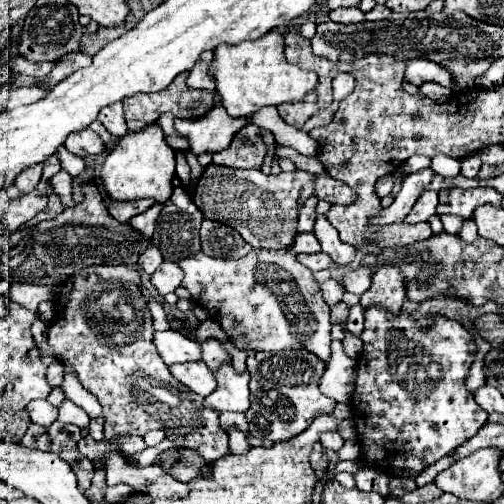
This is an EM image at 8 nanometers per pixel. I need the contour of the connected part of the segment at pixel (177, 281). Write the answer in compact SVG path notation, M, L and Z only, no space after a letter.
M163 261L161 267L151 275L151 283L159 291L159 295L167 295L175 291L181 285L181 279L183 279L183 271L179 269L177 263L171 261Z

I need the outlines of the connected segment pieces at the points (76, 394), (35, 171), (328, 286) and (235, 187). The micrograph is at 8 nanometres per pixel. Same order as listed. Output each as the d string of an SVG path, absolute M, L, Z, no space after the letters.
M65 373L65 381L63 381L61 389L65 391L67 399L71 399L71 401L77 403L79 407L83 407L89 417L97 419L97 417L103 415L99 401L97 401L87 389L83 389L83 385L77 381L77 375L75 375L75 373Z
M41 163L29 167L27 171L19 173L19 177L15 180L15 186L19 187L21 193L29 193L29 191L33 191L33 189L37 187L39 179L41 179L41 171L43 171L43 165L41 165Z
M329 279L329 281L321 283L321 293L323 293L323 297L325 297L327 305L331 305L331 307L333 307L333 305L337 305L337 303L341 301L341 297L343 297L345 289L341 287L341 283L339 283L339 281Z
M209 165L201 175L193 201L207 219L231 225L255 249L289 249L297 233L297 217L303 203L313 195L313 175L307 171L263 175L261 171L243 171Z

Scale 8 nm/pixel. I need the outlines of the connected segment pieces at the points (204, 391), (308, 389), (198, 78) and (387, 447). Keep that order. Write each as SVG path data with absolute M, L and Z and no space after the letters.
M193 361L193 363L177 363L171 365L171 375L177 377L185 387L195 391L201 397L207 397L209 393L215 391L215 377L209 371L209 367L203 361Z
M307 349L291 353L249 351L247 369L251 373L251 407L245 415L249 421L249 433L259 439L269 439L273 443L291 439L305 431L319 415L335 409L335 401L319 391L325 363Z
M205 51L200 55L193 69L189 71L187 85L191 85L193 89L205 89L205 91L217 95L215 82L209 75L209 63L211 63L212 59L213 51Z
M379 307L365 311L365 329L361 333L363 353L357 361L355 395L351 401L351 419L357 427L357 443L361 447L359 461L365 467L381 469L395 475L397 469L403 473L421 473L427 465L449 455L457 445L475 435L485 423L487 413L473 401L473 393L467 391L465 379L471 363L475 361L477 345L473 335L457 321L435 317L433 327L415 327L409 313L393 315Z

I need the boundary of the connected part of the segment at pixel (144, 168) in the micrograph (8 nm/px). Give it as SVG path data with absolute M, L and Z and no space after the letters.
M147 125L147 129L139 133L127 133L117 141L115 149L109 151L105 163L101 165L101 183L105 191L115 201L135 201L135 199L155 199L167 201L173 193L173 177L175 177L175 157L173 149L165 143L163 131L159 125Z

